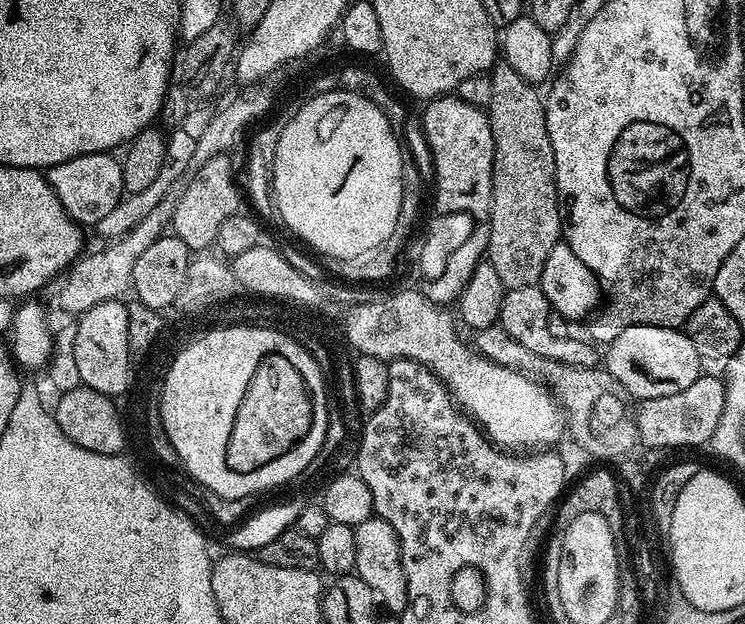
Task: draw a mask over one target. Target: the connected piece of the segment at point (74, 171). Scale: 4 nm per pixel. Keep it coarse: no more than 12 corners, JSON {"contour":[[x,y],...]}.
{"contour":[[112,152],[47,169],[77,225],[106,219],[125,199]]}

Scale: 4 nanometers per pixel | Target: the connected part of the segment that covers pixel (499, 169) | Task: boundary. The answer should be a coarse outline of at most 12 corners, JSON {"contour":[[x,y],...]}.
{"contour":[[492,65],[487,263],[539,284],[562,240],[537,85]]}

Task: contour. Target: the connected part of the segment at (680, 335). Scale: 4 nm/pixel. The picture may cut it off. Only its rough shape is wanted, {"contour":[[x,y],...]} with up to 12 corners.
{"contour":[[626,326],[602,364],[640,402],[702,374],[687,331]]}

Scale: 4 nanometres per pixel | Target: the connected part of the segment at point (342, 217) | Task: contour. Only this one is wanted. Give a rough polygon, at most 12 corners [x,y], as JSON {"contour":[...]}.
{"contour":[[308,96],[270,196],[346,262],[394,233],[401,137],[374,102]]}

